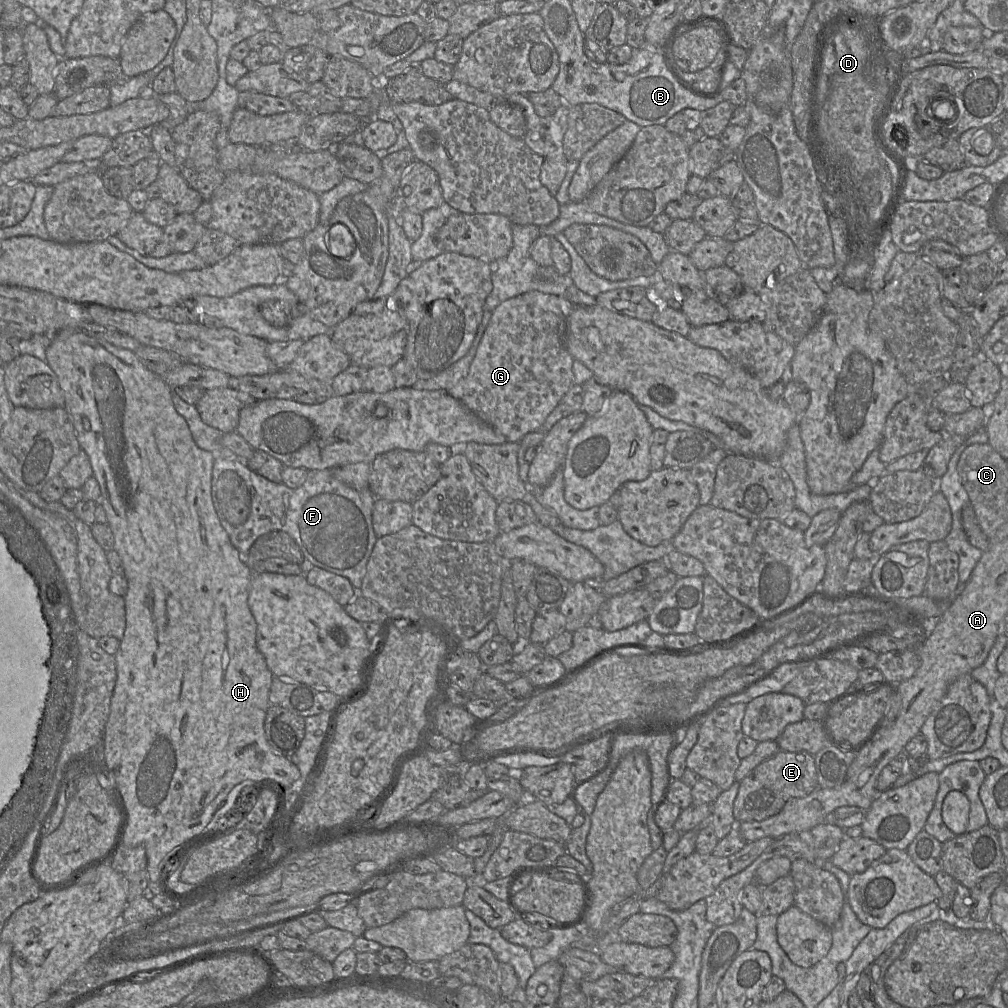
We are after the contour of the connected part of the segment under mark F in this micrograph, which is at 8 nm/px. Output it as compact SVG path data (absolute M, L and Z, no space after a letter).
M218 457L213 465L211 496L221 525L241 555L246 556L261 535L284 531L295 540L311 565L346 577L353 587L361 588L377 540L372 524L375 497L370 489L357 491L335 478L331 470L310 470L305 483L291 489L284 483L276 484L255 473L243 460L231 461Z

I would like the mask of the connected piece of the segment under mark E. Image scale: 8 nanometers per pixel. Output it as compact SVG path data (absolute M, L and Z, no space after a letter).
M779 751L756 766L739 782L733 806L735 821L741 823L765 820L779 813L789 799L805 797L818 787L814 755L805 751Z

